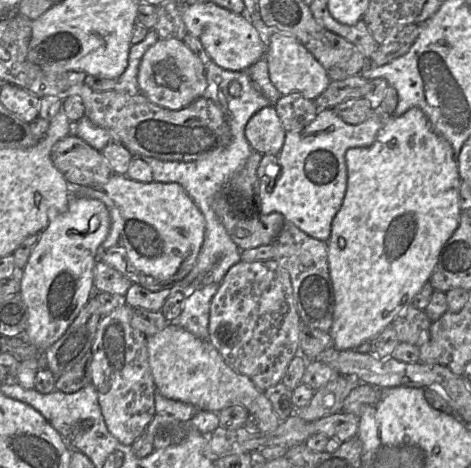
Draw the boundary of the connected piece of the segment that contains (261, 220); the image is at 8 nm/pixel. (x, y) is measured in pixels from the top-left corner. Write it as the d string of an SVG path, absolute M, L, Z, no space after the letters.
M253 151L246 164L227 182L214 198L213 209L234 243L241 249L271 244L281 232L285 218L279 212L268 215L261 211L257 169L263 155Z

